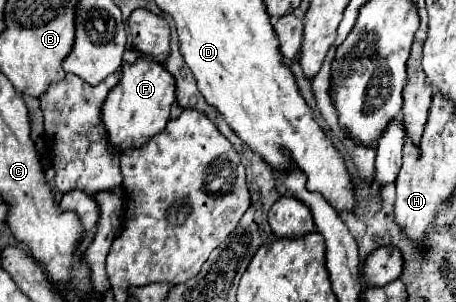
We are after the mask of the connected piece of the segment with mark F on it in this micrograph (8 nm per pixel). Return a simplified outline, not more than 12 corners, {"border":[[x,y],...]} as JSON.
{"border":[[142,56],[124,64],[102,106],[124,152],[170,120],[174,78]]}

